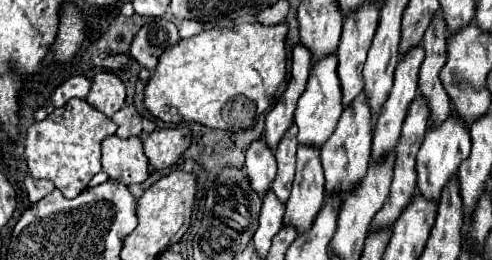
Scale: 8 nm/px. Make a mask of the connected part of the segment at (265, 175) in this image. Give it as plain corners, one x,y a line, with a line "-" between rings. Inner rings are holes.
264,139
250,143
246,151
246,173
252,189
256,189
258,195
264,195
264,191
270,189
272,179
276,177
276,159
274,151
264,143

